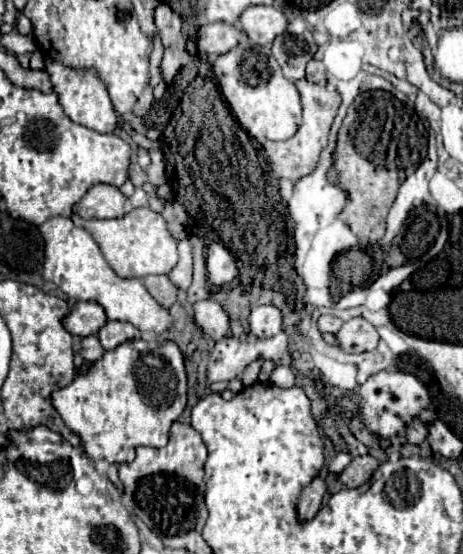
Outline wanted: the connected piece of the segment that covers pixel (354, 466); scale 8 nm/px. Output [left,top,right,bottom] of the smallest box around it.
[339,454,379,488]

